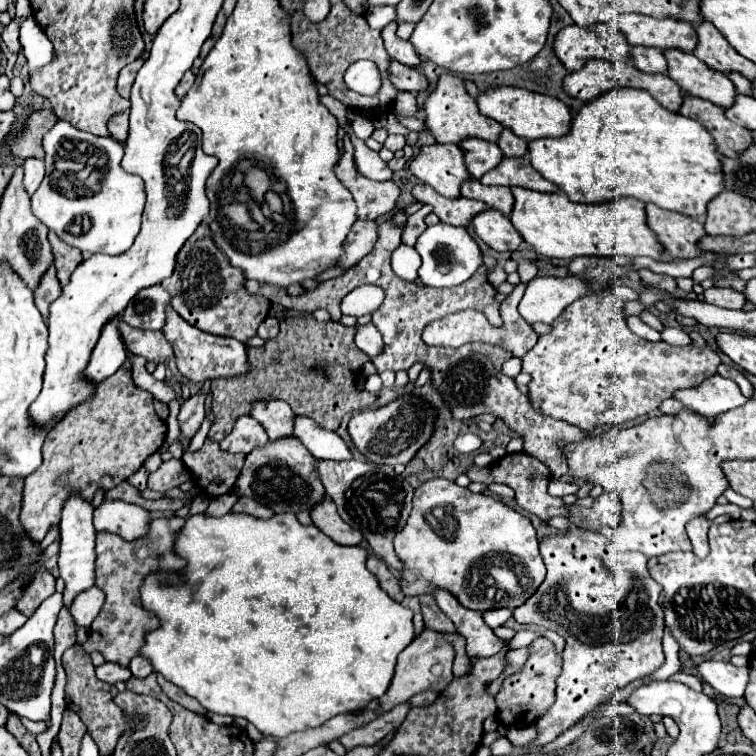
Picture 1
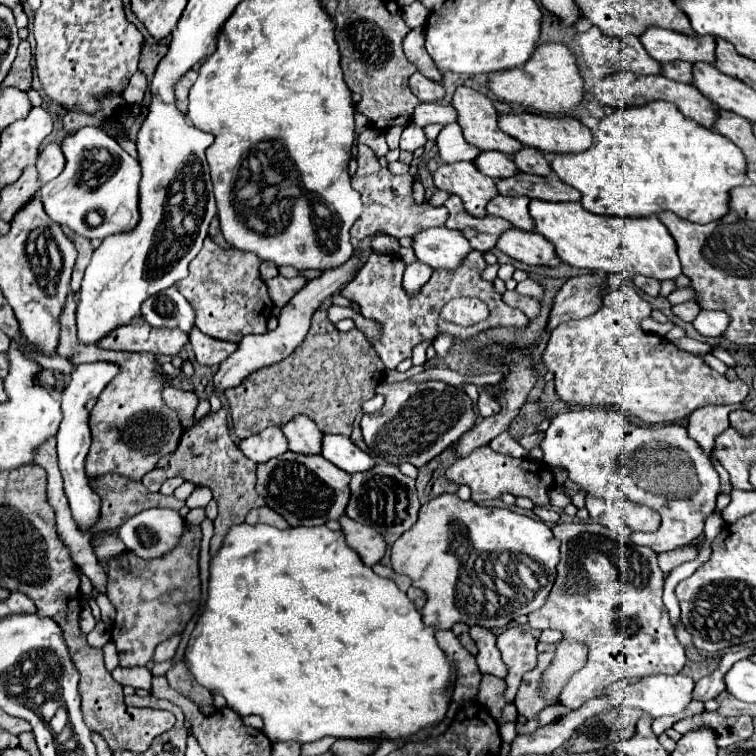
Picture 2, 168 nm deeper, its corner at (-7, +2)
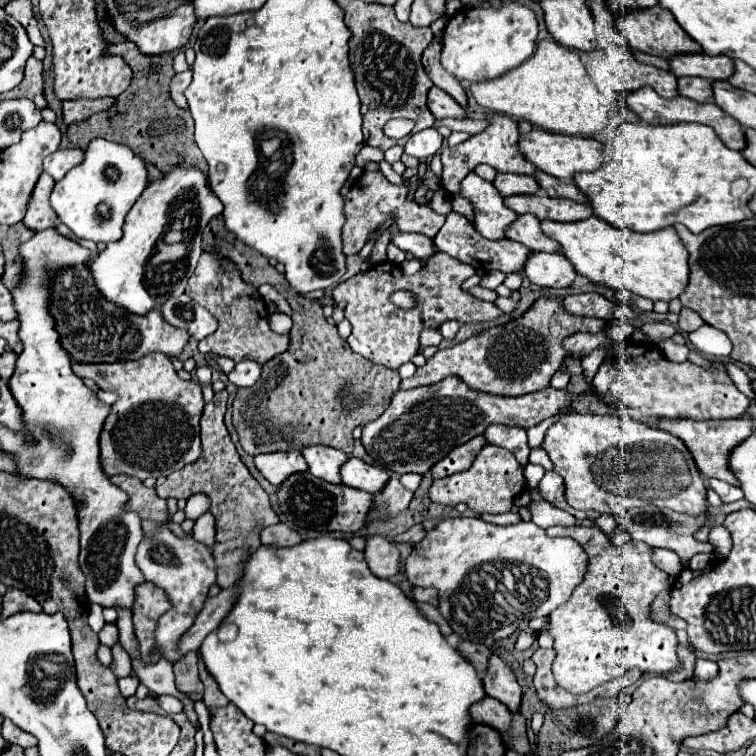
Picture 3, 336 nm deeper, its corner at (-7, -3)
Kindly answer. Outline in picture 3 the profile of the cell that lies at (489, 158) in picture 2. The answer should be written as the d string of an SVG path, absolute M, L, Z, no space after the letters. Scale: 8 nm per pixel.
M497 173L493 185L501 191L501 195L515 195L515 193L537 193L539 185L533 175L515 175L515 173Z

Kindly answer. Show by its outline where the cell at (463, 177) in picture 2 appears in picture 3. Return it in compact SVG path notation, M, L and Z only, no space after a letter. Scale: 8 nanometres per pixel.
M469 173L461 181L461 197L469 199L475 215L475 229L487 239L505 237L503 229L511 225L517 213L511 213L503 205L503 195L493 187L493 183L481 179L477 173Z

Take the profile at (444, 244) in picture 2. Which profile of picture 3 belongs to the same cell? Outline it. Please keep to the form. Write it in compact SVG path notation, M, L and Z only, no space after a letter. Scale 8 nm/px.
M395 233L393 235L393 243L399 249L403 249L405 253L411 253L419 261L425 261L425 259L429 259L429 257L435 255L433 239L423 237L419 233Z

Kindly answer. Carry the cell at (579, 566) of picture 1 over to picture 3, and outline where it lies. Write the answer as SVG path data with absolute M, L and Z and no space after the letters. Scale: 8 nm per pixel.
M549 527L547 533L551 537L571 537L579 541L583 551L587 553L587 573L583 581L573 589L567 603L557 607L547 615L545 627L539 631L547 633L555 639L557 657L553 661L553 675L559 687L573 695L583 695L597 685L613 681L621 677L629 669L649 671L649 673L669 673L679 665L677 657L677 635L675 629L651 619L651 603L659 595L659 591L669 589L667 575L653 565L651 547L631 541L625 547L613 545L613 541L599 527Z

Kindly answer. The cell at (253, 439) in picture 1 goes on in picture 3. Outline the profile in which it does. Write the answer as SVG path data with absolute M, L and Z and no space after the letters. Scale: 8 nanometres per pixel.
M277 451L277 453L259 453L255 455L255 465L261 475L273 483L281 485L283 477L289 477L297 471L307 471L307 463L299 451Z

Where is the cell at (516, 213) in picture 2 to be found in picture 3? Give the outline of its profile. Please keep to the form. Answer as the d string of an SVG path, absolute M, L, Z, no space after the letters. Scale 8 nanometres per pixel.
M531 213L519 215L507 229L505 235L513 241L523 243L525 247L529 247L531 251L559 251L559 245L555 241L551 241L539 227L537 217L533 217Z

